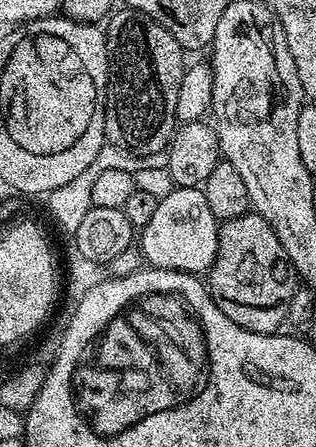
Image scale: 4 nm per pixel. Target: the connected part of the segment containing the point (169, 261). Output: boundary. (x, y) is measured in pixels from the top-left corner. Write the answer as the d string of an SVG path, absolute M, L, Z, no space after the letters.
M173 187L170 190L159 199L155 213L140 230L138 247L149 267L205 273L211 268L217 254L219 221L211 213L201 187Z

